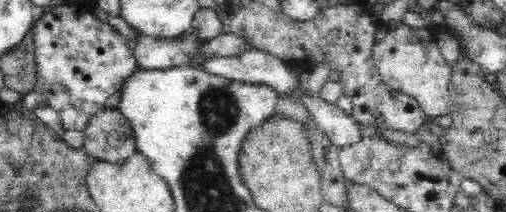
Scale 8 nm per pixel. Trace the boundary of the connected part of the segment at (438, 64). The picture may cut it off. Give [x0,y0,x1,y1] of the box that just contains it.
[372,22,452,118]

